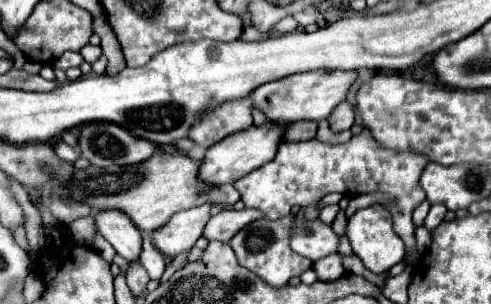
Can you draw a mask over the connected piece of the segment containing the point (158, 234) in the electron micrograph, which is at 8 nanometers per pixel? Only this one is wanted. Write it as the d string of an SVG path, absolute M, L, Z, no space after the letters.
M203 204L203 206L195 206L173 214L165 226L153 232L155 248L169 258L175 258L181 252L187 252L203 234L203 228L211 218L209 210L211 210L211 204Z

